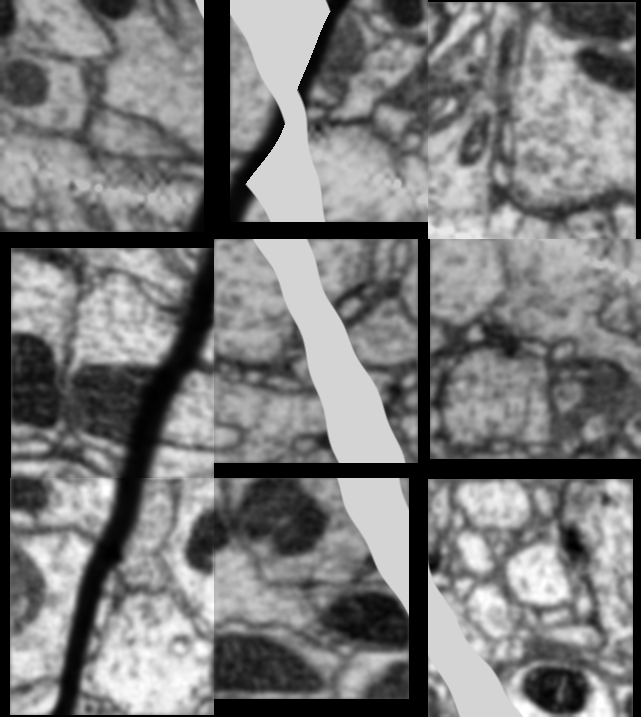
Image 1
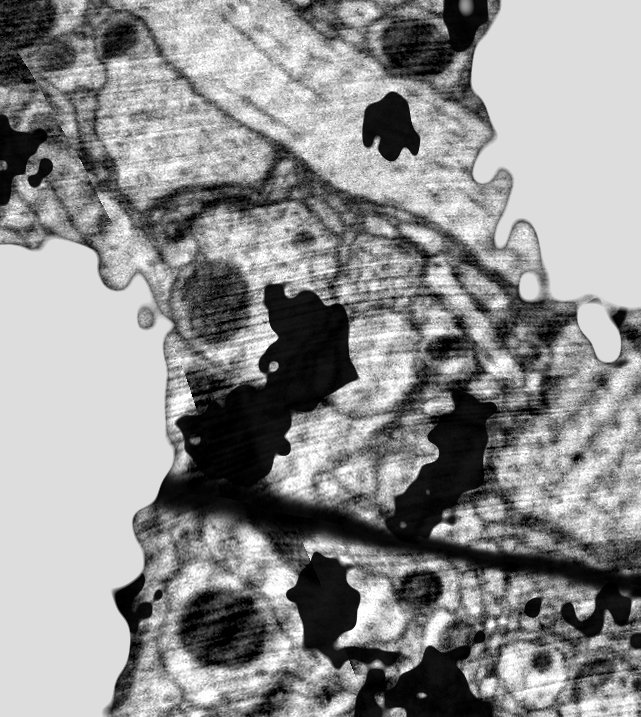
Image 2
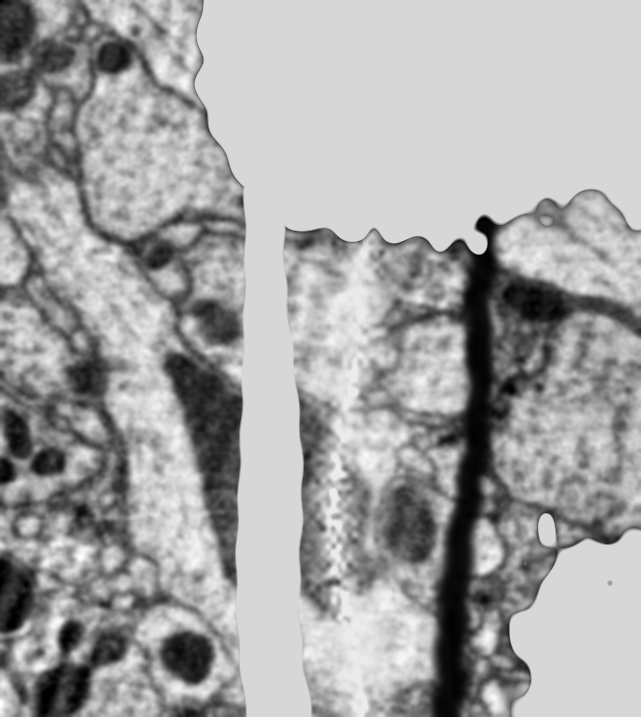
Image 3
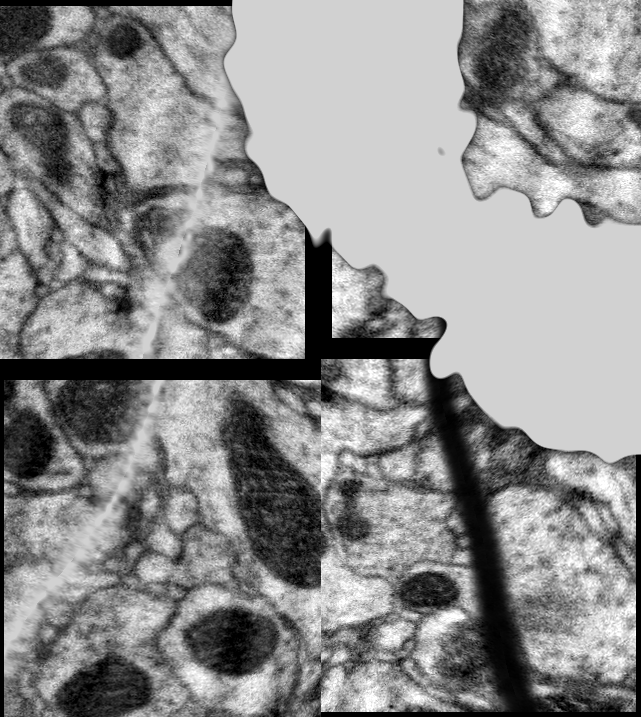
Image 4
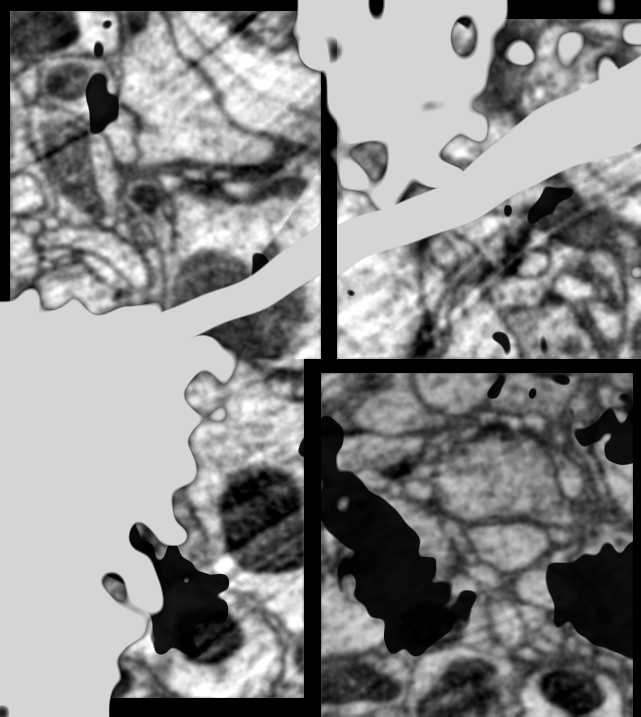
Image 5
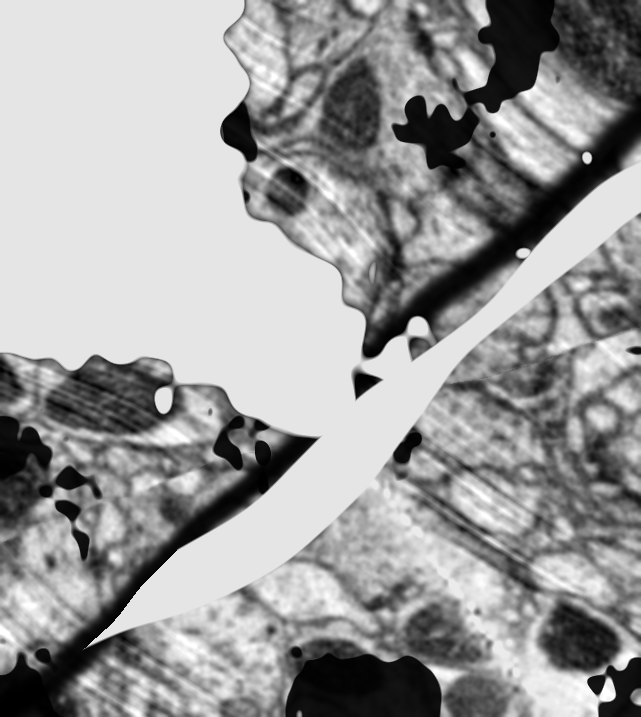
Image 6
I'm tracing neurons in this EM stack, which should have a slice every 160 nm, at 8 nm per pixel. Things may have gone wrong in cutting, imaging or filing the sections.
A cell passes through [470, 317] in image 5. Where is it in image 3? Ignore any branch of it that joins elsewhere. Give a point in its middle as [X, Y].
[439, 376]

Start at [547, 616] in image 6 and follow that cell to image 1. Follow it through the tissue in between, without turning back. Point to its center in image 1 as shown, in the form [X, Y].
[564, 712]

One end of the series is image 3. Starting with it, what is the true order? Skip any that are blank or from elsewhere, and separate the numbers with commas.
3, 2, 4, 5, 1, 6

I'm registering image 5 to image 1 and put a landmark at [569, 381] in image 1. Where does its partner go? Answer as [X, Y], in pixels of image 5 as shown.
[587, 468]

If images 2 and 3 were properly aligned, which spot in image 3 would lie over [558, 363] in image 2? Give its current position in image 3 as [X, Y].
[571, 343]

